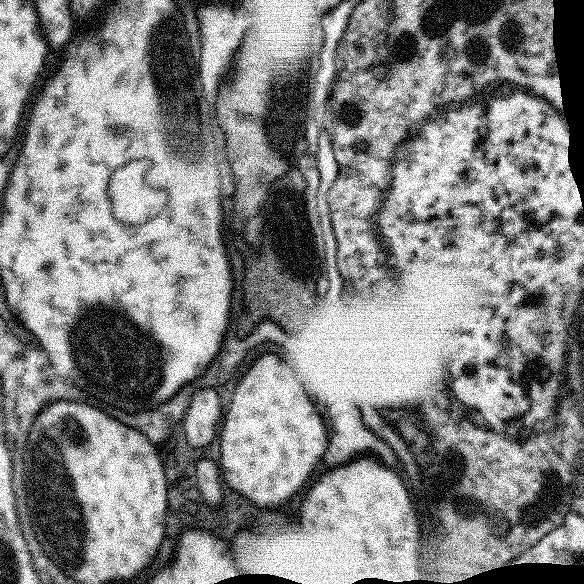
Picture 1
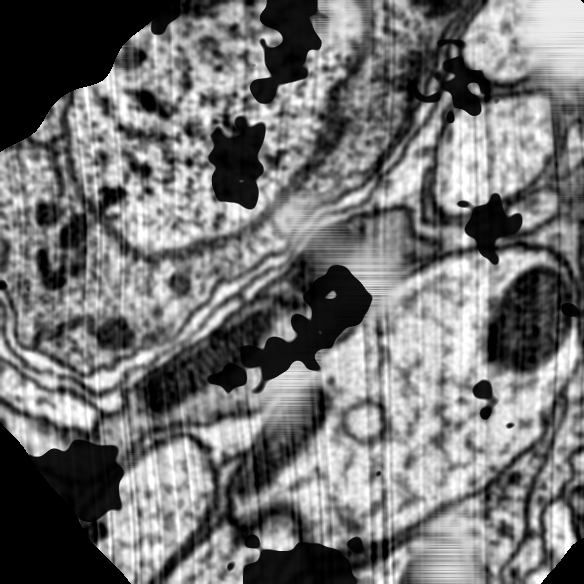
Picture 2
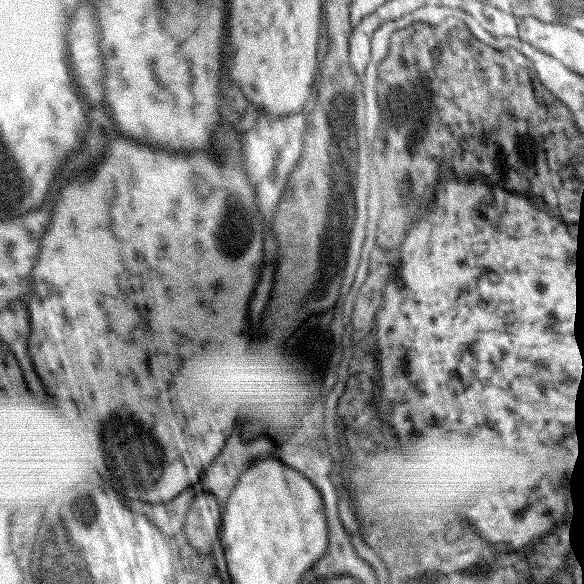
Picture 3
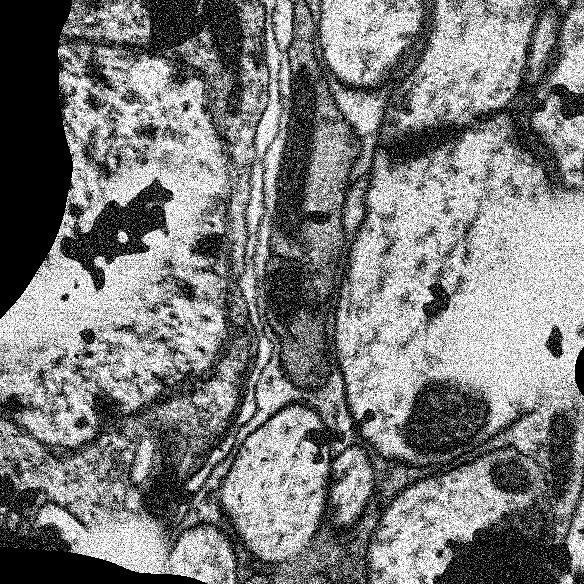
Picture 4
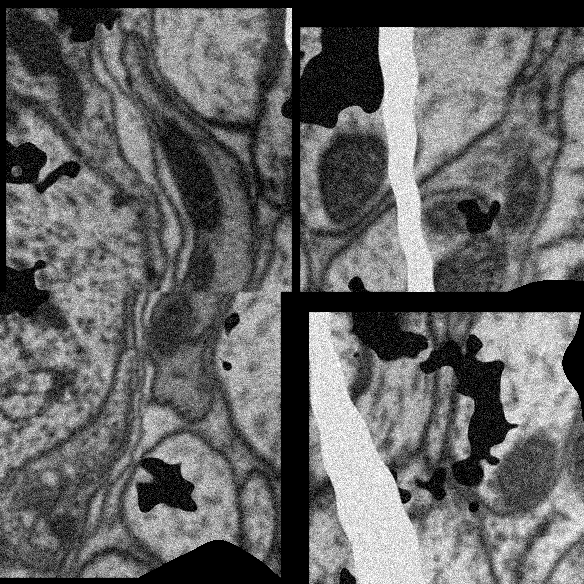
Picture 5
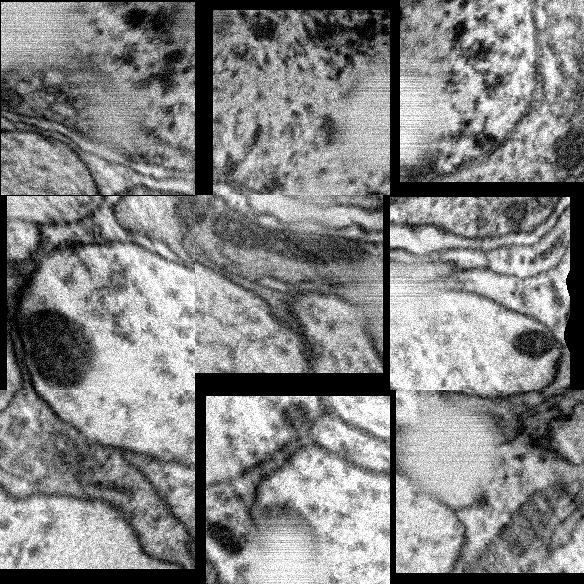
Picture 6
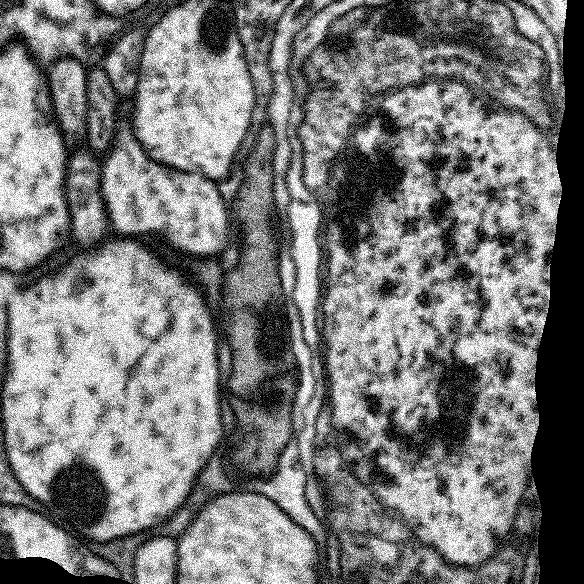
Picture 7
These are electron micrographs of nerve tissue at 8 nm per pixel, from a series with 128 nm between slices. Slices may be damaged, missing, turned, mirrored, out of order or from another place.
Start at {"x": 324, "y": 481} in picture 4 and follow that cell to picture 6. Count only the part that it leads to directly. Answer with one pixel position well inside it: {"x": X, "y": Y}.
{"x": 25, "y": 175}

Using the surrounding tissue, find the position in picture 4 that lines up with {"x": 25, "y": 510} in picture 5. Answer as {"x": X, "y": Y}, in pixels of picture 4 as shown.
{"x": 130, "y": 484}

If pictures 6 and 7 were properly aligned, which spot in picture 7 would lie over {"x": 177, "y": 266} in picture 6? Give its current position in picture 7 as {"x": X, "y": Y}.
{"x": 211, "y": 392}

